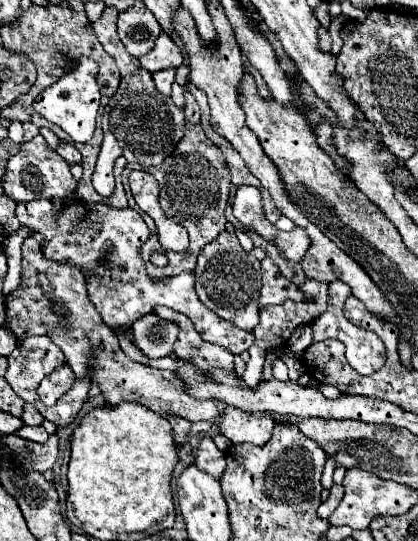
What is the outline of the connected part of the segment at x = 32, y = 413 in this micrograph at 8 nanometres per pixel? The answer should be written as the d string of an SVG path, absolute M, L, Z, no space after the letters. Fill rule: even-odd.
M25 404L21 420L23 420L27 426L39 426L39 424L43 422L43 416L39 414L39 410L37 410L33 404Z

